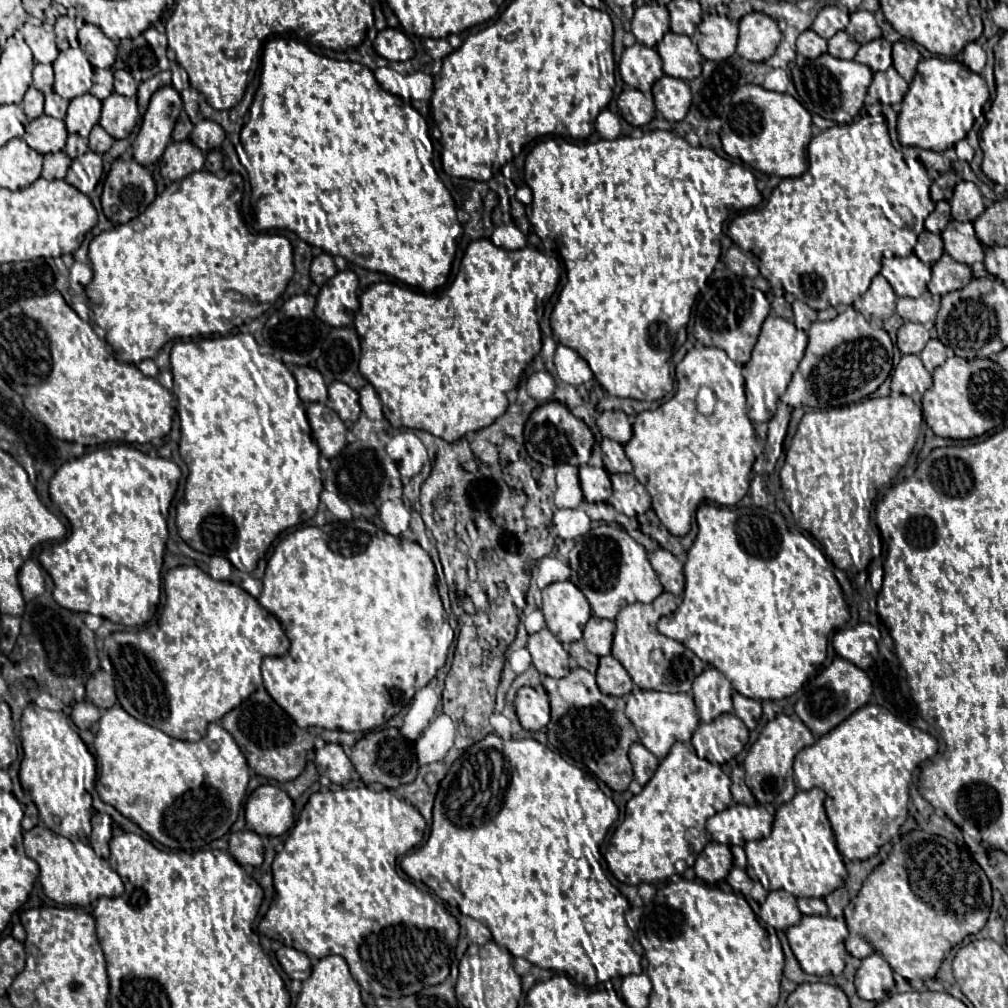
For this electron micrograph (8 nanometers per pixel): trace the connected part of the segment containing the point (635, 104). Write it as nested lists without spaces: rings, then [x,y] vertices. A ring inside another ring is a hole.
[[[625,89],[619,99],[617,99],[617,105],[619,105],[619,113],[621,117],[639,127],[639,125],[647,125],[653,117],[655,117],[655,105],[649,97],[645,97],[641,91],[637,89]]]

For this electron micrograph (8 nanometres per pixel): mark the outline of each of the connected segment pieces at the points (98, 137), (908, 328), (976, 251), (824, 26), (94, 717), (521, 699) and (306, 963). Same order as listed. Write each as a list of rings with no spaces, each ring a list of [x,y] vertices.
[[[95,125],[89,135],[89,149],[103,155],[105,151],[109,151],[111,145],[113,145],[113,137],[101,125]]]
[[[905,323],[897,331],[897,347],[903,355],[919,355],[929,339],[929,331],[921,323]]]
[[[949,221],[941,237],[945,243],[945,251],[955,257],[955,261],[963,261],[965,265],[983,261],[983,245],[977,239],[971,223]]]
[[[827,5],[819,11],[811,29],[819,33],[819,37],[823,39],[831,39],[837,31],[843,31],[847,27],[847,21],[849,21],[849,13],[841,11],[835,5]]]
[[[87,699],[81,703],[75,703],[75,707],[71,711],[71,719],[79,729],[91,729],[91,725],[99,721],[99,717],[101,717],[99,709]]]
[[[521,687],[515,697],[515,707],[519,723],[527,731],[539,731],[549,723],[549,699],[545,691]]]
[[[281,947],[277,951],[277,961],[283,967],[283,971],[287,973],[289,979],[297,979],[297,981],[305,981],[311,975],[311,961],[305,953],[293,949],[293,947]]]

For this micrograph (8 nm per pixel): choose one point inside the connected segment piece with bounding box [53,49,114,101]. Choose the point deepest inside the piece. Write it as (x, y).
(73, 73)

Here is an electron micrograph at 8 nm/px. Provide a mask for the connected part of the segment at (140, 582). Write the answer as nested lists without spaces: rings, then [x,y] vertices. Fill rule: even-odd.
[[[127,444],[101,447],[79,459],[63,463],[53,475],[49,491],[51,501],[69,519],[71,535],[39,555],[43,569],[55,583],[53,599],[65,609],[93,613],[127,627],[145,625],[159,605],[161,565],[169,537],[167,513],[179,479],[181,469],[173,461],[161,457],[153,459]]]

